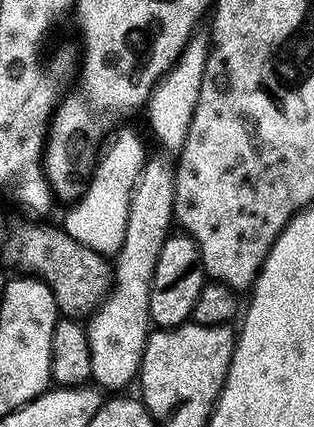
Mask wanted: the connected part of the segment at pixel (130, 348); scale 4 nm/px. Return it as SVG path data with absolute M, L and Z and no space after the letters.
M156 155L153 159L151 156L132 187L126 237L114 259L112 289L86 323L91 378L95 386L112 393L123 392L120 390L140 374L142 353L150 334L148 286L154 277L158 253L162 253L162 245L174 227L172 209L175 192L176 168L173 160L168 160L164 155Z

